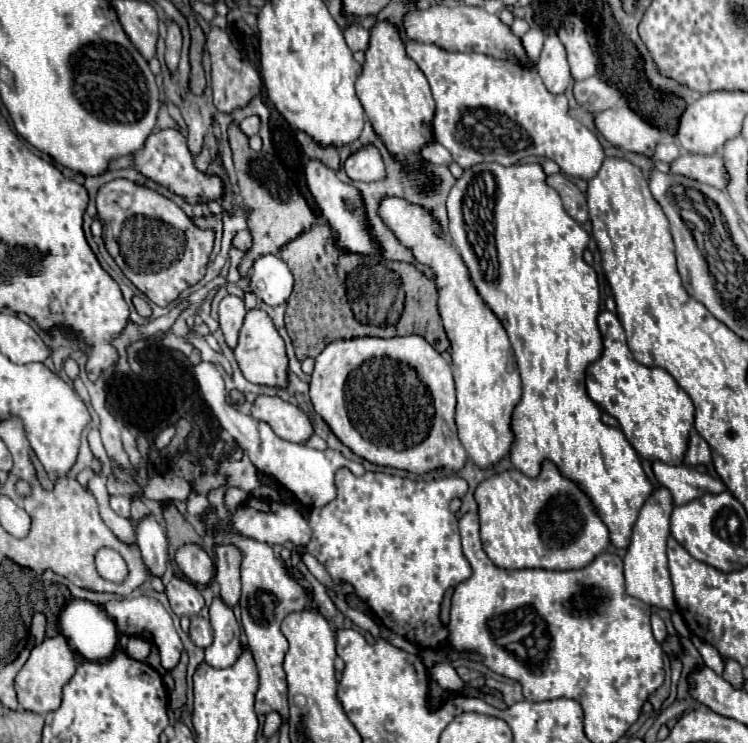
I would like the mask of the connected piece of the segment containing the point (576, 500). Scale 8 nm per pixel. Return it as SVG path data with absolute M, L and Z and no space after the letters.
M550 460L542 462L536 478L510 468L482 480L474 500L478 504L484 552L500 568L584 568L610 544L610 532L582 486L566 478Z

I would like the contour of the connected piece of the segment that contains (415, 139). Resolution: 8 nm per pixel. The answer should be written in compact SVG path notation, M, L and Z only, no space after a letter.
M376 20L372 24L370 48L364 54L366 60L356 80L356 92L366 110L366 116L388 150L394 152L400 162L416 166L422 160L420 148L432 138L430 122L434 116L434 98L430 94L428 80L418 64L406 56L400 30L390 20Z

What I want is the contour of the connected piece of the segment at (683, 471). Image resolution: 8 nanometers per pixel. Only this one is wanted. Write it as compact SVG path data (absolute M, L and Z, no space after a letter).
M656 460L652 464L654 464L656 480L672 492L676 506L686 504L688 500L694 500L694 498L702 496L704 492L722 492L724 490L724 484L720 480L710 478L708 474L700 474L698 470L688 468L684 464L668 466L660 460Z

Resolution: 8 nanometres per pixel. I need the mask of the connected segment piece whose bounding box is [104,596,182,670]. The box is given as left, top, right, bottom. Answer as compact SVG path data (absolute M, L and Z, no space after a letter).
M138 596L138 598L122 598L122 600L110 600L104 604L108 616L116 622L116 628L124 636L142 636L150 644L154 644L160 650L160 662L164 670L174 670L180 662L182 642L174 628L172 616L166 612L166 608L152 596Z

